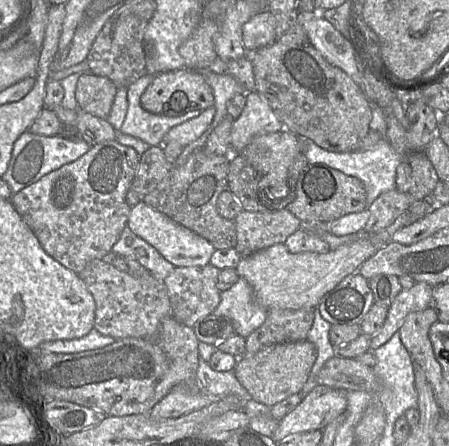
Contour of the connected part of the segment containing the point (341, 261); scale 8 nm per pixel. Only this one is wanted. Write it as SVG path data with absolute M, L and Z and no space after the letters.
M407 210L379 233L363 235L356 241L341 245L326 253L292 253L284 243L275 244L242 257L235 270L240 278L244 278L250 284L258 304L267 310L273 308L315 309L327 292L346 276L357 272L364 261L392 242L391 239L395 232L414 221L416 220Z

